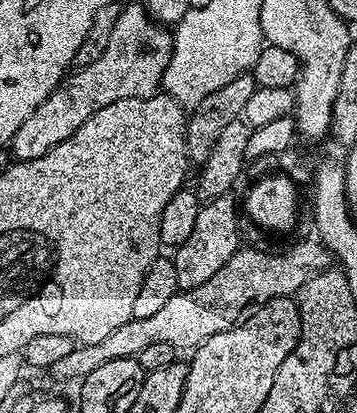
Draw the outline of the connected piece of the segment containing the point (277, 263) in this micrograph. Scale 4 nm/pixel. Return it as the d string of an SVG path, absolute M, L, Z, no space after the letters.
M318 240L298 242L295 246L280 251L279 254L273 254L270 250L240 248L232 256L232 260L228 260L228 264L224 264L224 268L220 268L220 272L216 272L216 276L211 276L207 282L200 284L200 288L179 290L172 296L172 300L166 301L164 308L158 309L152 316L130 318L128 324L120 324L120 328L116 328L116 332L110 333L105 340L100 340L100 344L75 345L74 350L68 352L68 356L63 356L56 364L49 367L48 374L58 382L70 382L73 378L81 380L87 378L92 372L96 372L96 368L100 368L100 364L108 364L108 360L137 358L142 349L149 348L152 344L172 344L175 351L178 352L193 351L195 346L204 344L204 340L208 340L208 336L216 336L216 332L224 332L228 328L237 326L247 317L251 308L263 306L265 302L270 302L274 298L288 298L297 295L299 288L309 278L315 278L321 270L331 269L331 266L332 255Z

